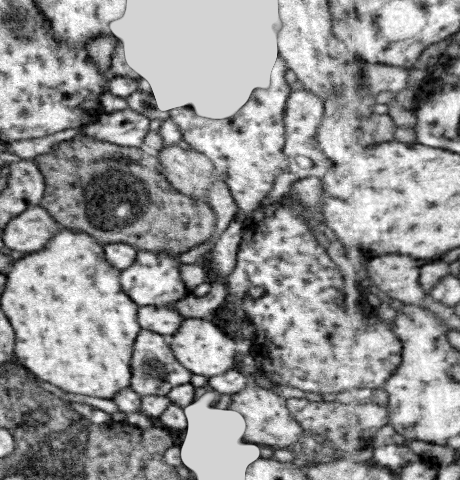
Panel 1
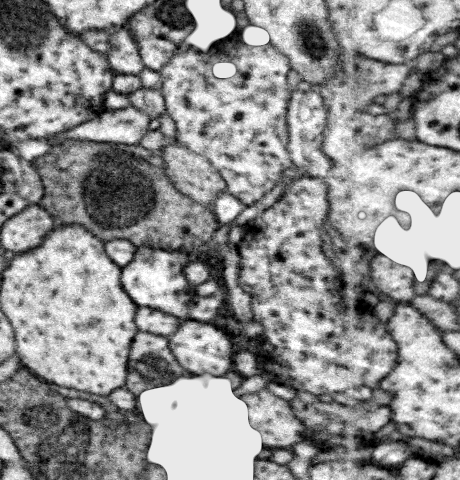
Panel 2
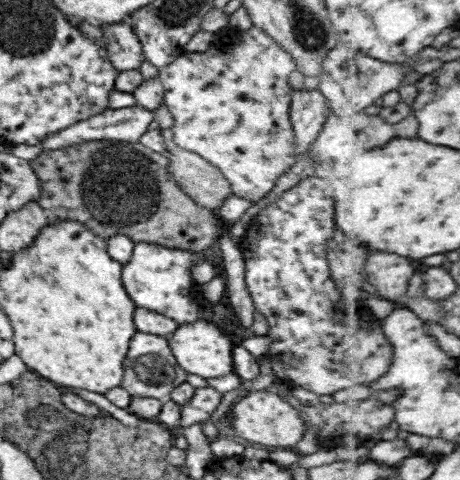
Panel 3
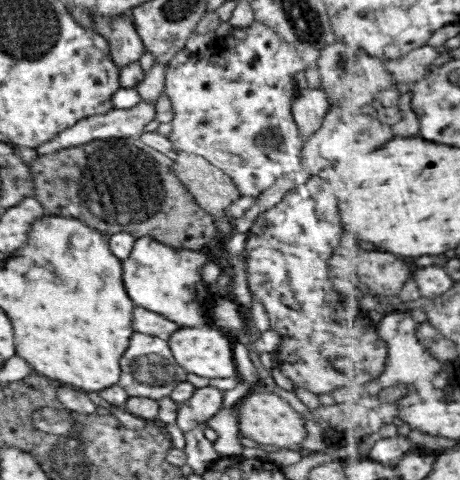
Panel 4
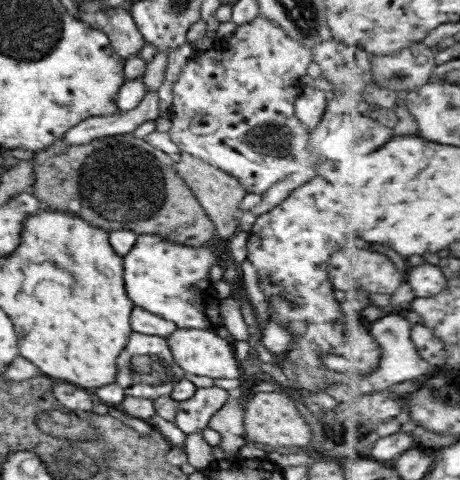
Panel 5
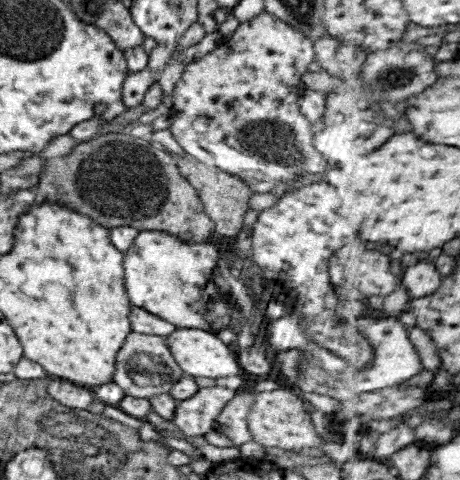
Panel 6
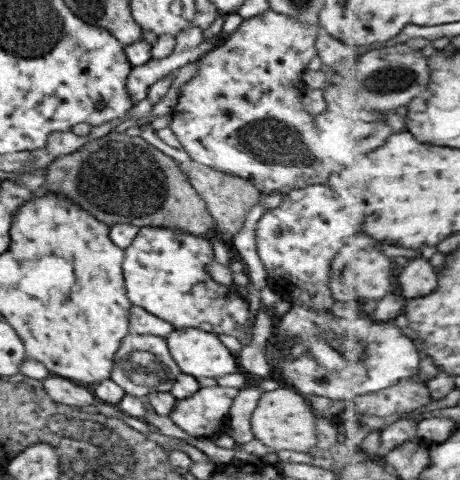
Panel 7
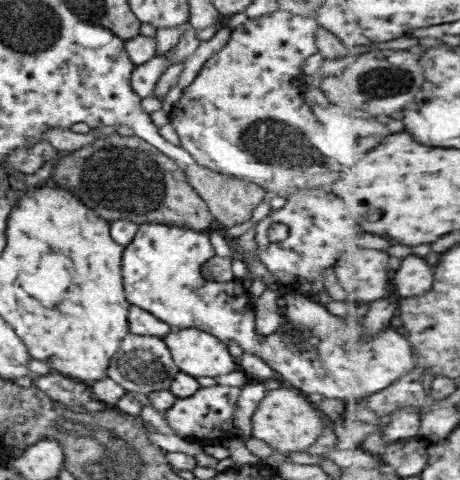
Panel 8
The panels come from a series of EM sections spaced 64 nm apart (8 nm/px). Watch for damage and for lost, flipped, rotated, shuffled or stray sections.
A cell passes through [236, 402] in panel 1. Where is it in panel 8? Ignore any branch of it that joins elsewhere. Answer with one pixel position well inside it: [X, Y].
[285, 420]

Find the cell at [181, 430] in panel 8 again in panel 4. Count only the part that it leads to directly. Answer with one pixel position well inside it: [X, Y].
[206, 402]

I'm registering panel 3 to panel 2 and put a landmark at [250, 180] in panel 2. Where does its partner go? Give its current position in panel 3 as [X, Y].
[250, 180]

